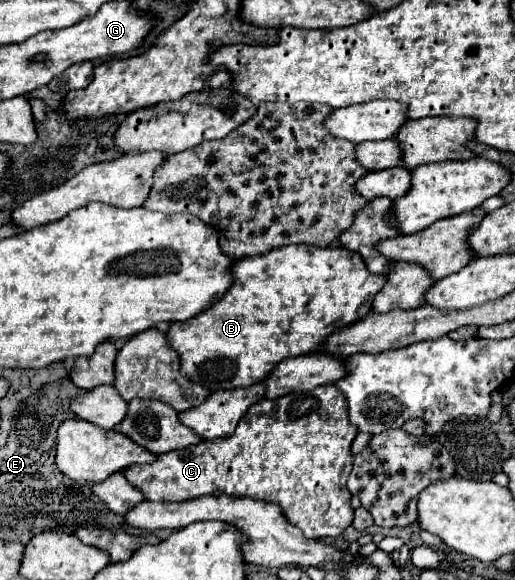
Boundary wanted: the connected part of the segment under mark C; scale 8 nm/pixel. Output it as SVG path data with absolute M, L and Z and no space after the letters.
M322 385L304 393L288 393L280 399L262 399L240 419L234 435L158 455L154 463L134 465L126 469L124 475L144 493L148 501L188 501L202 495L232 495L276 501L288 521L300 527L306 537L336 537L344 533L354 519L354 509L350 505L352 495L346 487L346 479L352 471L354 457L350 447L356 435L358 431L348 419L348 401L344 395L338 397L336 385Z

